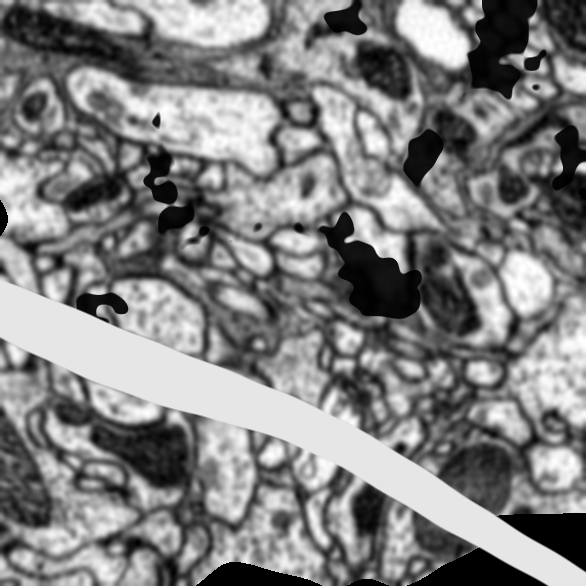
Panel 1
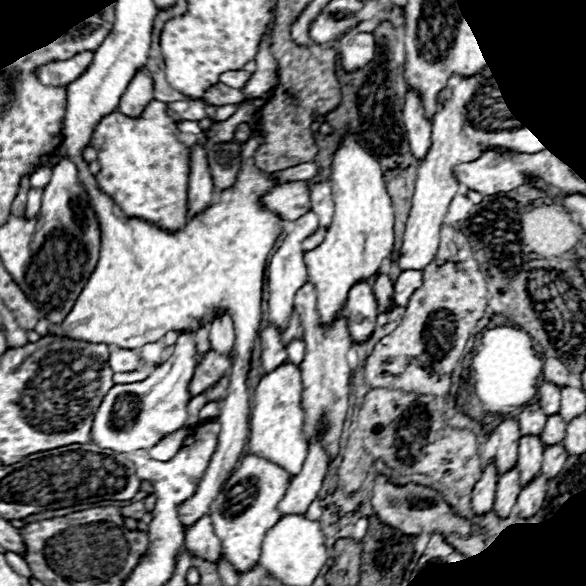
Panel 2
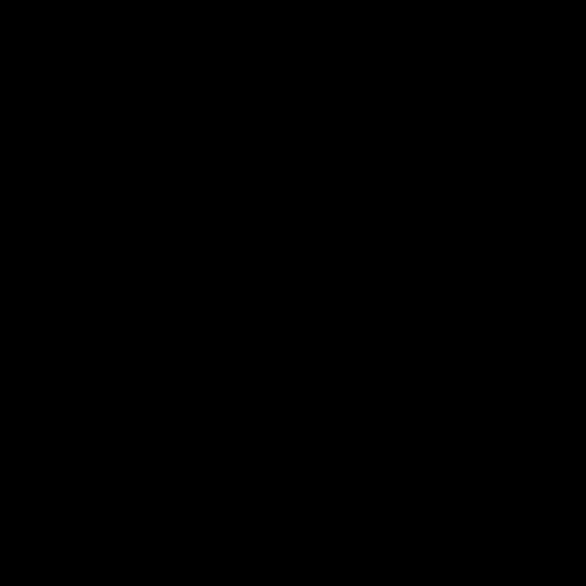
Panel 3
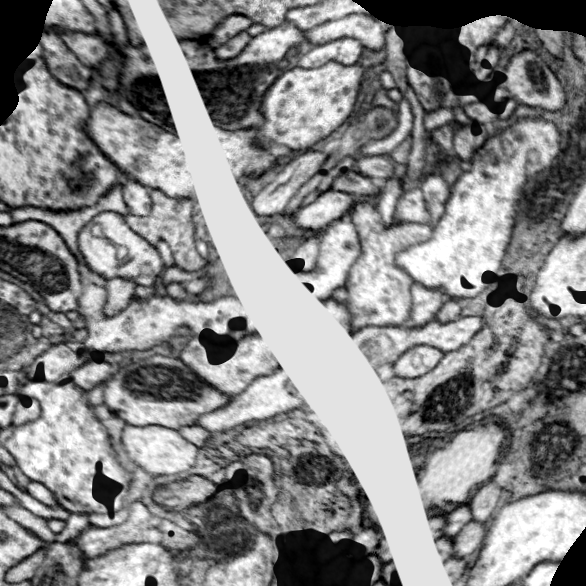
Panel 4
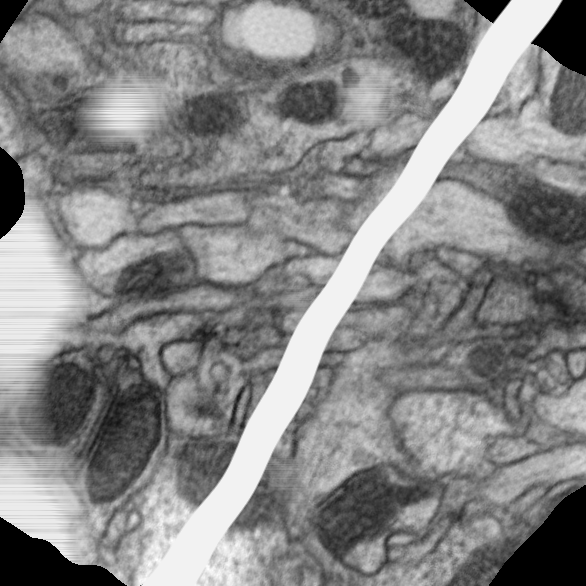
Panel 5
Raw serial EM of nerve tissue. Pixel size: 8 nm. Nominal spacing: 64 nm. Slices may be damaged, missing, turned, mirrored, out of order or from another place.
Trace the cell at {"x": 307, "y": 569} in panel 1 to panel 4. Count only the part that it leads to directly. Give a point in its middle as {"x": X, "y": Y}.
{"x": 23, "y": 137}

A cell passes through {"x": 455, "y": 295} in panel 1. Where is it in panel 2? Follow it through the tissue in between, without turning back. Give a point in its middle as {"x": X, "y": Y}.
{"x": 245, "y": 510}

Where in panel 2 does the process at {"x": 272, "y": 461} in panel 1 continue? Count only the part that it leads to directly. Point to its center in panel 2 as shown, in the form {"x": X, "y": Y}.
{"x": 126, "y": 361}

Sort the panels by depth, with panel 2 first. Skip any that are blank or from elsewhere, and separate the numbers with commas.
2, 5, 4, 1

